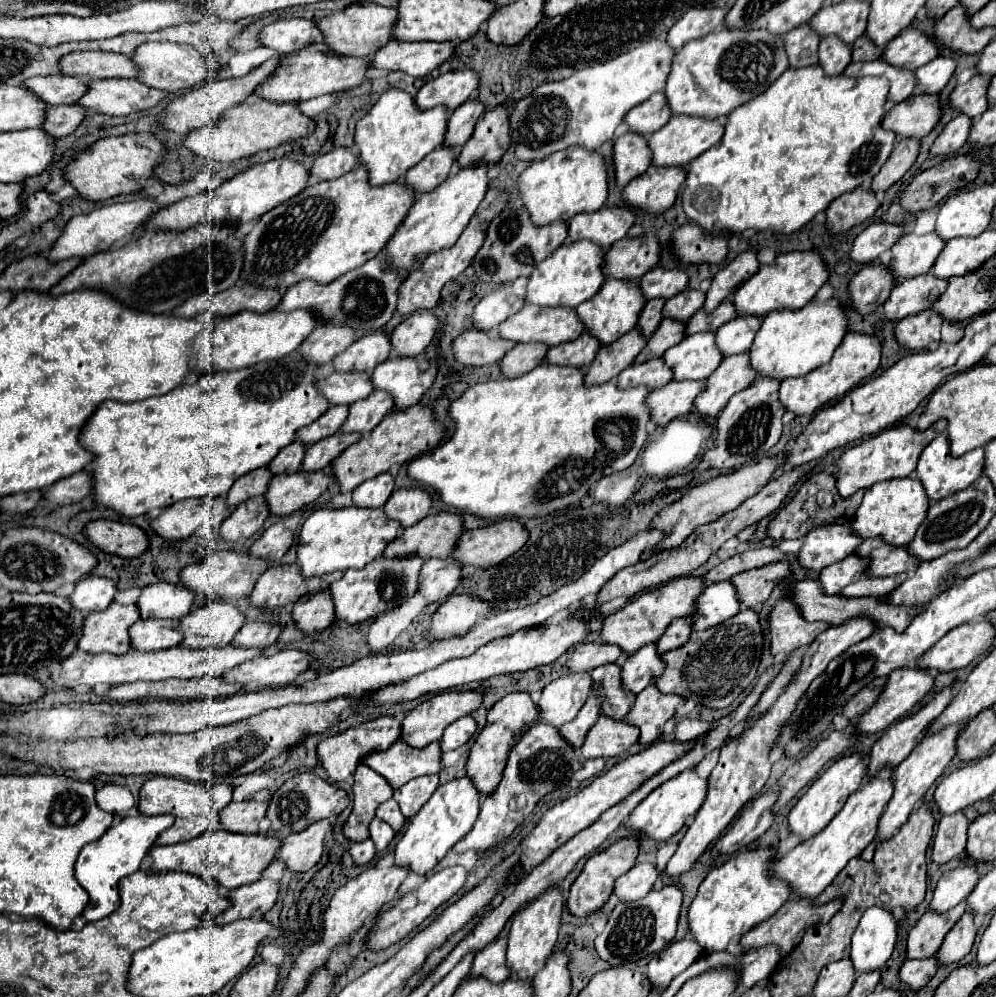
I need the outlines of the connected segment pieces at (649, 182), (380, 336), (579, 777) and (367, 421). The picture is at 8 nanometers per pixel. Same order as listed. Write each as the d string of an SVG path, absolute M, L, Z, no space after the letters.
M651 165L647 173L635 177L623 189L623 199L625 203L643 209L649 215L659 215L675 203L679 187L685 181L685 175L685 167L655 169L655 165Z
M371 333L357 339L349 349L333 359L335 371L367 371L371 373L391 353L391 337L387 333Z
M589 759L589 761L585 761L583 765L581 765L581 769L579 769L579 773L575 773L575 781L583 781L583 779L591 779L591 777L595 777L595 775L599 775L601 771L603 771L603 767L605 767L605 761L603 759Z
M373 391L369 397L355 401L349 405L349 417L341 431L357 431L361 435L367 435L373 431L381 419L395 407L393 397L387 391Z

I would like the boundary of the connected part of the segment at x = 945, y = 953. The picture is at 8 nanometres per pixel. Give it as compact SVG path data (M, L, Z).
M967 911L955 927L947 933L941 949L937 951L937 959L941 965L949 965L955 961L961 961L973 947L977 935L977 925L975 925L975 913Z

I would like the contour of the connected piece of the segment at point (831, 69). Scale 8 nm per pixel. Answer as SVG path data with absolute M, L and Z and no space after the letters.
M823 37L819 45L819 65L827 75L841 75L851 63L851 45L839 41L839 37Z

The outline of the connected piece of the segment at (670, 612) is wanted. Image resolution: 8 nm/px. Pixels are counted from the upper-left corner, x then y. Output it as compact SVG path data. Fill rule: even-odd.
M679 577L653 591L645 591L633 601L629 601L617 613L605 617L603 629L599 633L599 641L607 645L617 645L625 655L633 655L643 645L655 643L673 619L689 617L695 609L695 599L703 589L705 589L705 583L699 577Z

